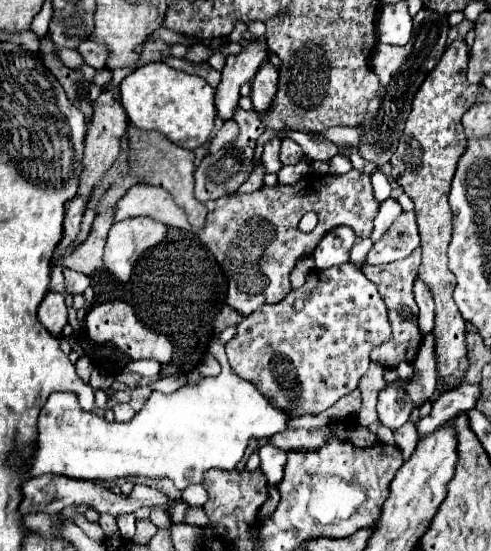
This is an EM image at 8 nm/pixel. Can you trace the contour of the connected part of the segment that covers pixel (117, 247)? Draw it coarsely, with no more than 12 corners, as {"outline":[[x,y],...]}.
{"outline":[[146,216],[116,222],[102,254],[104,270],[126,284],[140,254],[166,238]]}

